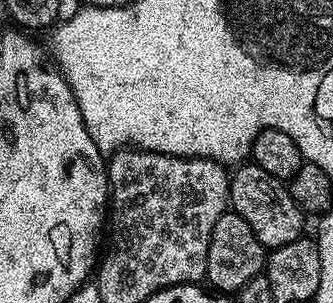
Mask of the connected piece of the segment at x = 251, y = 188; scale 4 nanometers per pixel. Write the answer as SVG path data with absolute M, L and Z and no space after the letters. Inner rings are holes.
M245 163L238 169L241 170L232 174L229 183L229 204L232 212L247 219L251 231L255 231L255 239L259 239L259 243L264 245L266 250L272 251L302 236L303 211L289 194L288 188L255 164Z

